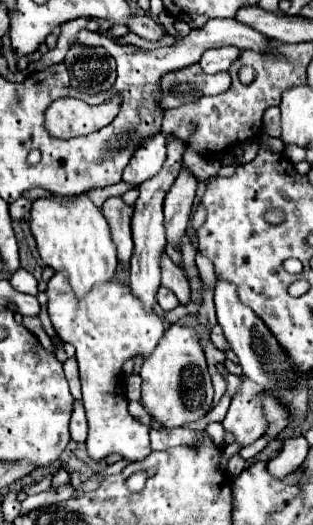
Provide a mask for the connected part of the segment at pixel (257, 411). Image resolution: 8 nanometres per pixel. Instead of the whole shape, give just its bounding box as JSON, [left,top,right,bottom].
[223,379,267,447]

